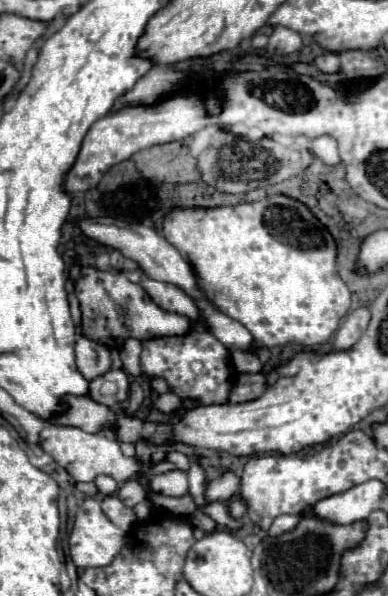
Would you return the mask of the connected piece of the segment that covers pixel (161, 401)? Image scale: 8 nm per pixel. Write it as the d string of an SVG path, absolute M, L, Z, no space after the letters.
M162 393L162 395L158 395L158 399L156 399L156 409L158 411L162 411L162 413L172 413L174 409L180 409L180 407L196 407L198 403L194 403L194 401L182 401L180 397L176 397L176 395L172 395L172 393Z

